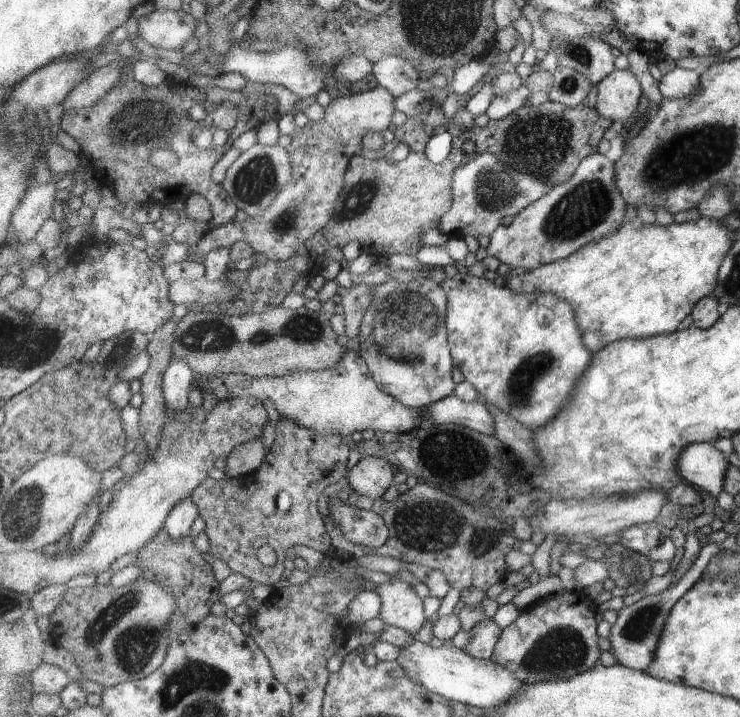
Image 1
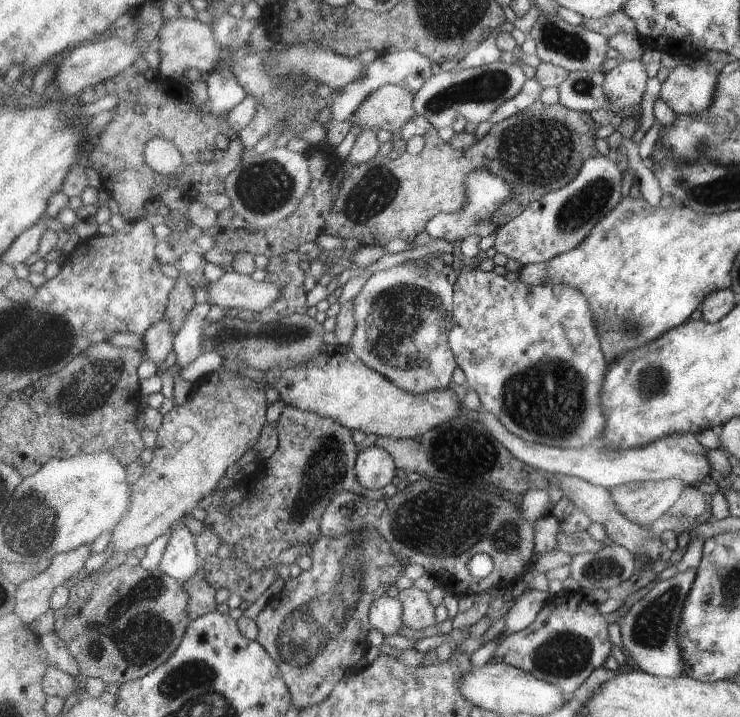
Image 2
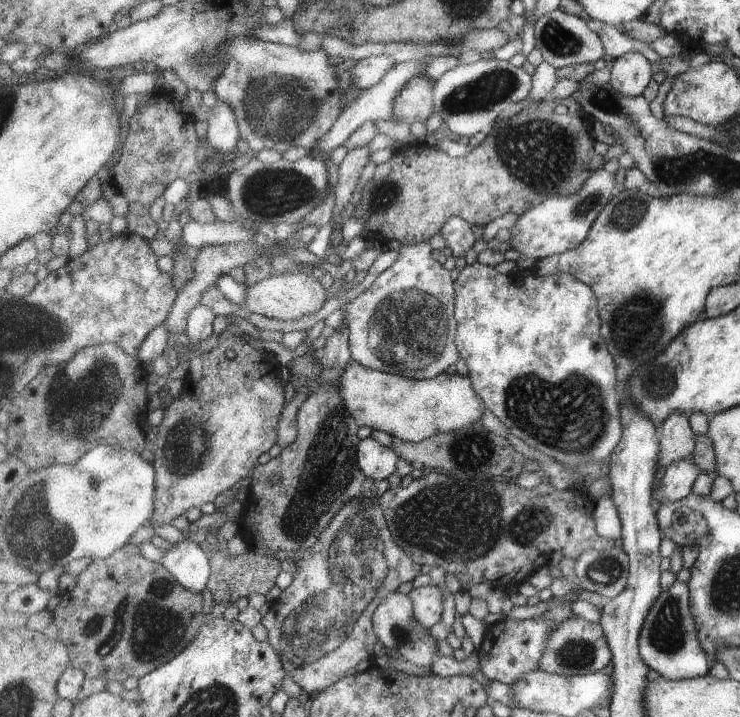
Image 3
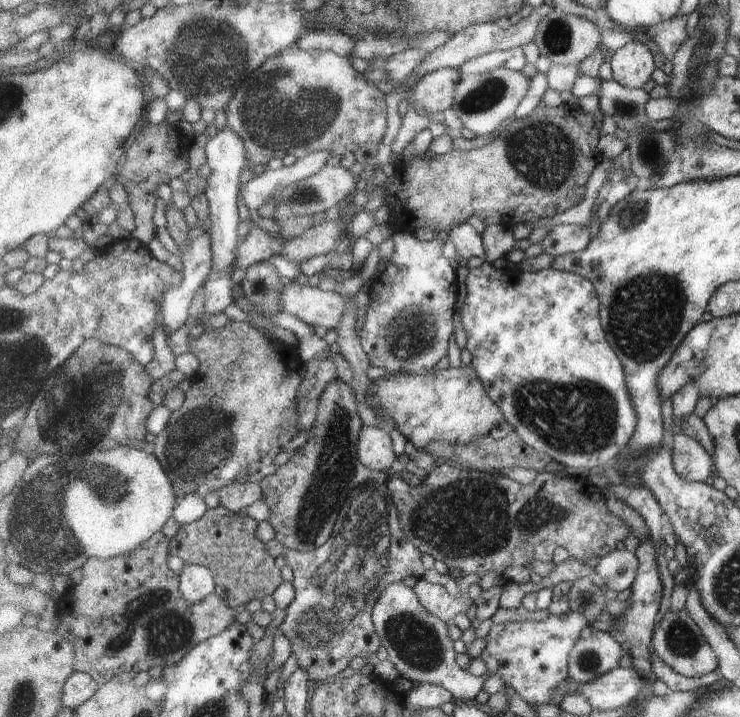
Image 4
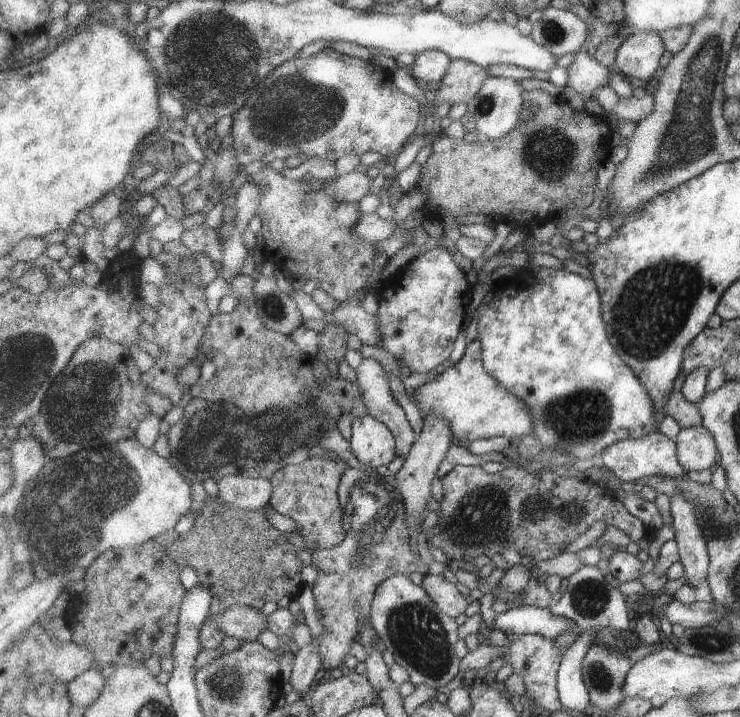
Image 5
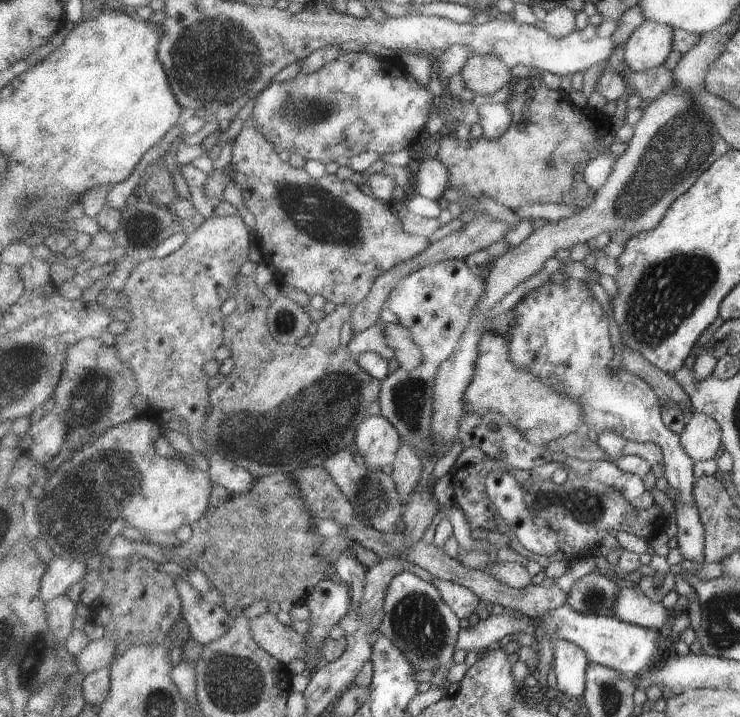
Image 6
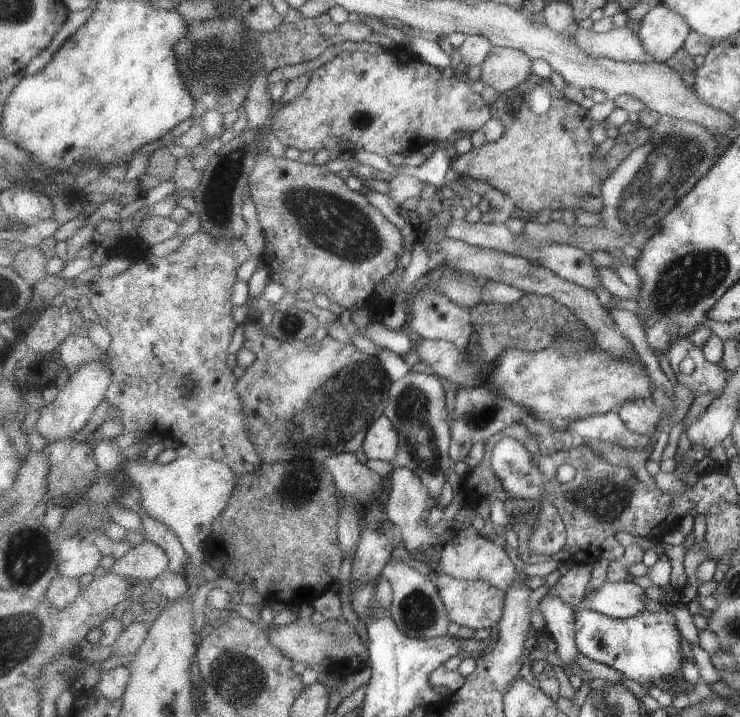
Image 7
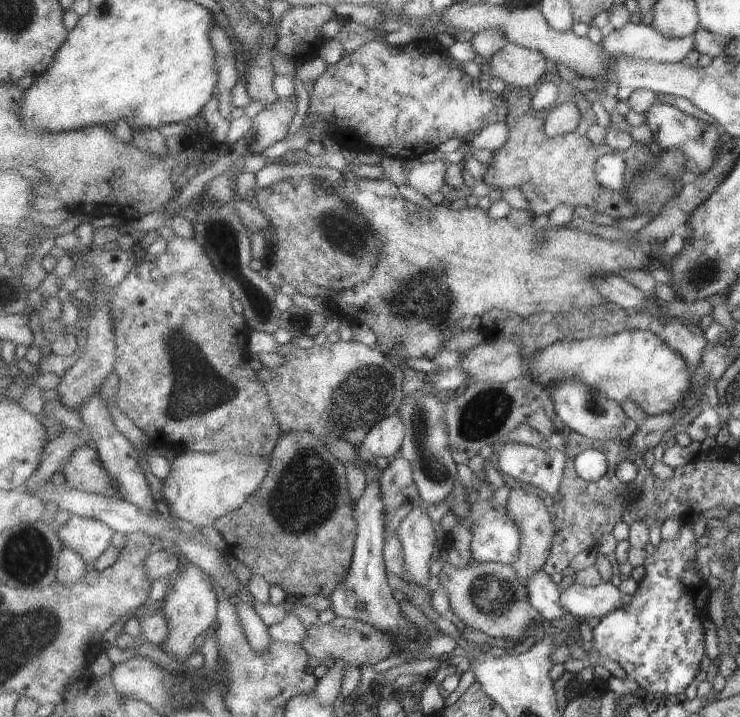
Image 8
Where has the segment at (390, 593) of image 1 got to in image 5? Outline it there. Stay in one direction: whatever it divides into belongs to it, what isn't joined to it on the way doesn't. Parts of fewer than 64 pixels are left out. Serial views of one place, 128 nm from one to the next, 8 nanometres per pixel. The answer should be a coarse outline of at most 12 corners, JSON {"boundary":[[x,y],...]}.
{"boundary":[[428,573],[421,586],[443,614],[461,616],[472,599],[455,581]]}

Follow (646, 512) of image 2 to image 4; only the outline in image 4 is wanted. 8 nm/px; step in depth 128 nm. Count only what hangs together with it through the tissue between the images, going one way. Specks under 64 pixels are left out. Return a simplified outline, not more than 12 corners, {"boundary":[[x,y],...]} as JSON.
{"boundary":[[683,433],[674,435],[675,470],[689,482],[715,476],[713,455]]}

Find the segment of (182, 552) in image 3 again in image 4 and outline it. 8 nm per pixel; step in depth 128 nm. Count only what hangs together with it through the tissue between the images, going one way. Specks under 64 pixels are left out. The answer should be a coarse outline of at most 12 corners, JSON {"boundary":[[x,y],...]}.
{"boundary":[[184,562],[181,592],[189,604],[215,593],[209,566]]}

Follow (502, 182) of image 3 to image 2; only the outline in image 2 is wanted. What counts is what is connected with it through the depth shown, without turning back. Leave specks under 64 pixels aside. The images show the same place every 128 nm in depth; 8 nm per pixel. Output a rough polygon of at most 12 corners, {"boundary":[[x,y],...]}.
{"boundary":[[541,101],[453,150],[345,161],[323,233],[411,243],[467,206],[485,168],[513,200],[502,227],[571,184],[595,148],[590,113]]}

